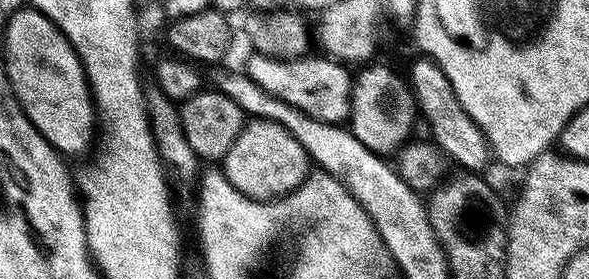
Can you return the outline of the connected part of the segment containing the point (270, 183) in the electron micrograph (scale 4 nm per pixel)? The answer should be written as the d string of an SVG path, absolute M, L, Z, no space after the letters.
M251 118L244 123L241 134L233 138L233 146L222 158L223 177L245 198L279 200L301 186L312 171L313 161L304 146L276 121Z

